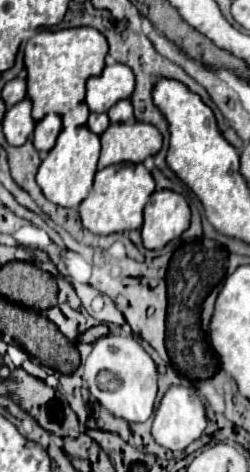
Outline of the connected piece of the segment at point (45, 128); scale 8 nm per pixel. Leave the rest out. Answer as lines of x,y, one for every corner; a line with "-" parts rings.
48,114
36,124
34,130
34,148
38,152
50,152
56,144
56,138
62,130
62,118
58,114

